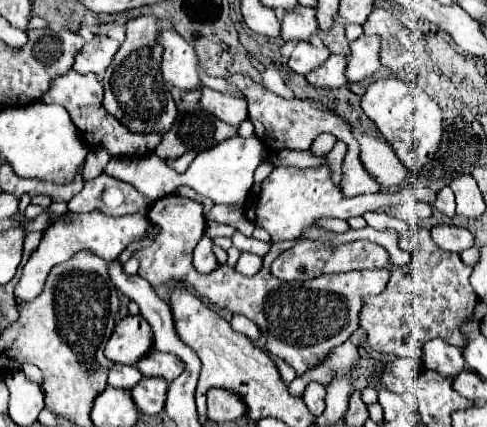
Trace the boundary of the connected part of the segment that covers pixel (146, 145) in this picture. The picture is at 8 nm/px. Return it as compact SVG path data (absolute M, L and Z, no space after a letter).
M70 69L68 73L52 79L52 85L48 93L42 97L42 101L62 105L70 113L72 123L80 129L80 133L84 133L84 141L92 149L106 149L112 157L118 157L118 159L120 157L140 159L140 157L146 157L148 153L154 153L156 145L160 143L160 135L158 133L130 133L126 126L104 109L102 95L104 95L104 89L96 75L92 73L80 75L78 71Z

